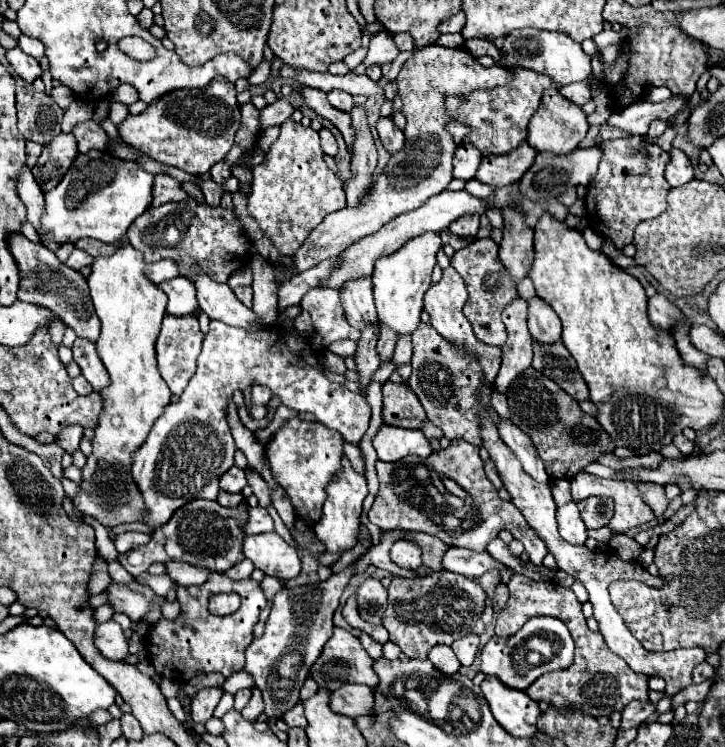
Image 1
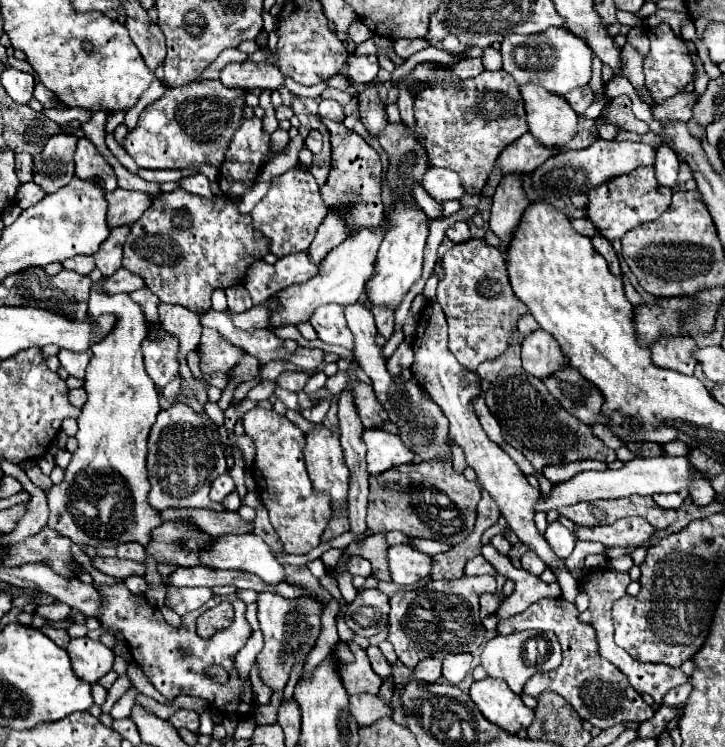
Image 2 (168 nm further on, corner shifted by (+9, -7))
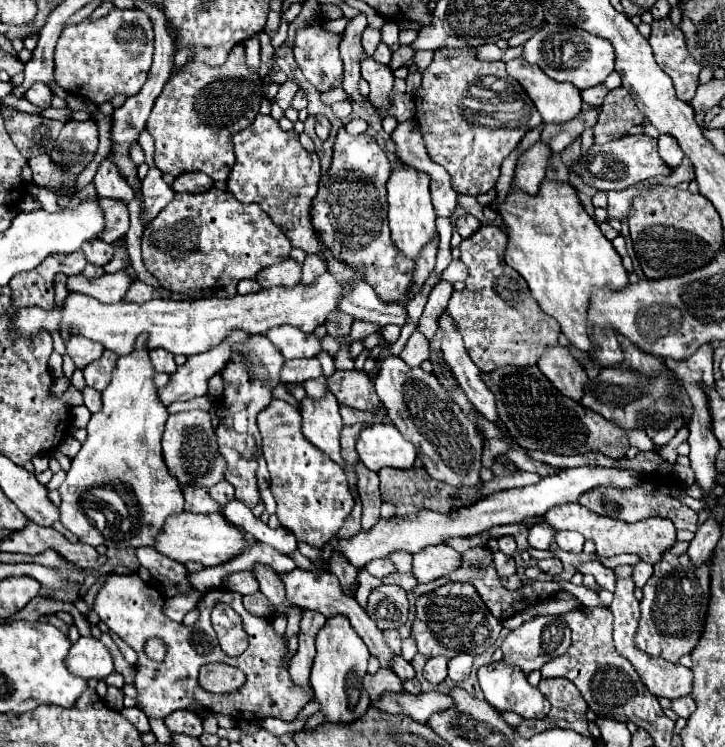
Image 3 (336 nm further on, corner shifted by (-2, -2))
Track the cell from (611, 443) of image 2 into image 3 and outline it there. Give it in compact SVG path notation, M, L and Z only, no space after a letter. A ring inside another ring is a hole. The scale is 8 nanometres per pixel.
M631 429L627 431L627 439L633 447L637 447L639 451L649 451L649 449L655 449L655 443L647 437L647 433L643 433L641 429Z

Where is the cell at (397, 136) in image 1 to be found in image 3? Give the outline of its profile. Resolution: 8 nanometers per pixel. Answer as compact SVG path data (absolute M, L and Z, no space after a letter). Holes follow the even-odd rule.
M367 57L361 63L361 77L371 87L371 93L369 93L371 105L377 111L387 111L387 107L391 107L391 103L387 103L387 95L393 89L393 71L391 71L391 67L375 63L371 57Z

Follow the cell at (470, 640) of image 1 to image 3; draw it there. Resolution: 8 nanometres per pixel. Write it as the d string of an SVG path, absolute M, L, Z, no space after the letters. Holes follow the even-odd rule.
M457 655L453 659L449 659L449 677L455 681L455 683L461 683L469 677L471 673L471 667L473 667L473 655Z

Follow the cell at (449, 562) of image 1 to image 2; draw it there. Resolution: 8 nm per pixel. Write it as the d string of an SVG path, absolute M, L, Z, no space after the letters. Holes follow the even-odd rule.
M476 556L466 564L466 576L476 576L476 574L492 574L492 576L496 576L498 572L494 570L494 566L490 562L484 560L484 556Z

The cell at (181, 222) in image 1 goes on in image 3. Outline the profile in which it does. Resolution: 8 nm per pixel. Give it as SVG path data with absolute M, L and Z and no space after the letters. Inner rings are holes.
M215 187L201 195L175 193L175 199L151 223L147 223L141 237L141 253L147 271L155 275L165 289L185 295L187 299L199 299L213 289L237 285L241 279L251 279L261 269L287 259L289 251L291 241L259 205L241 203L229 191L219 191Z

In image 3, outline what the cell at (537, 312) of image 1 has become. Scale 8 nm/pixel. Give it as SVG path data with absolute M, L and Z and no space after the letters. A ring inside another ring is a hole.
M563 345L545 347L539 359L541 373L567 397L579 401L583 395L583 385L587 383L587 373L581 363Z

